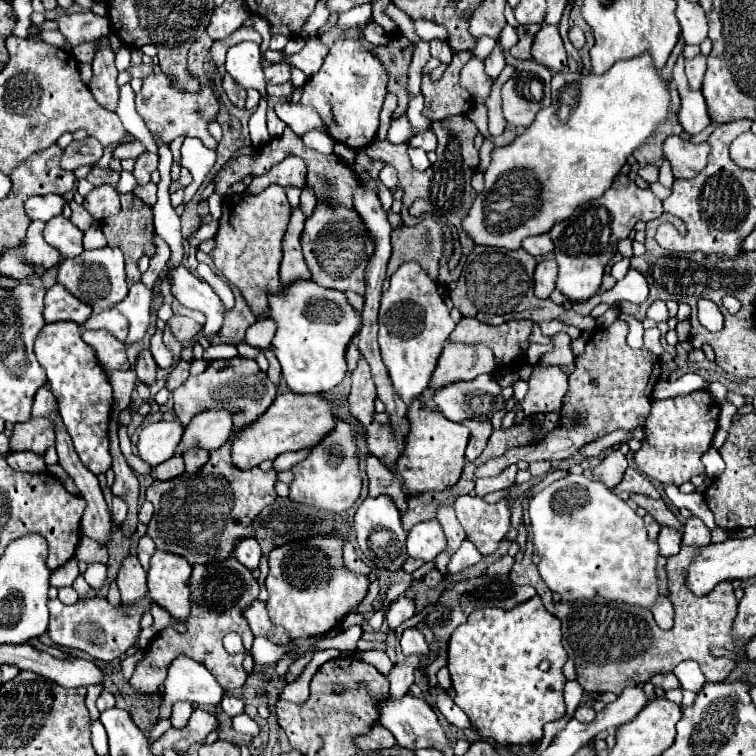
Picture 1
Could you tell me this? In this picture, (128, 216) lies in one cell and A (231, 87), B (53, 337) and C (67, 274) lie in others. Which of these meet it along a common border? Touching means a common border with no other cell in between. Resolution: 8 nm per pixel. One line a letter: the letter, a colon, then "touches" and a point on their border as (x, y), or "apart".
A: apart
B: apart
C: touches (124, 262)

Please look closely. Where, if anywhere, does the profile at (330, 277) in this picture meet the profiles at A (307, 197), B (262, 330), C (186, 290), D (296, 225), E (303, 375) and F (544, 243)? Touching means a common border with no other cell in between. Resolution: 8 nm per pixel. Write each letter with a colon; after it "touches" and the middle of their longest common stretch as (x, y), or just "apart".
A: touches (313, 211)
B: apart
C: apart
D: touches (302, 250)
E: touches (327, 288)
F: apart

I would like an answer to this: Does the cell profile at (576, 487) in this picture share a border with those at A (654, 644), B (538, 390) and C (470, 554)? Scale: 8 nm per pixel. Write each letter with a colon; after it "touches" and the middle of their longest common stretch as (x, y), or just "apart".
A: touches (607, 601)
B: apart
C: apart

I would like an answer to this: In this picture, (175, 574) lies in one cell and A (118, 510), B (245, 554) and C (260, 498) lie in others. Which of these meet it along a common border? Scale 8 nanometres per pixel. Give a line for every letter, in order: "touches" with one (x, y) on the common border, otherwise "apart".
A: apart
B: apart
C: touches (175, 554)

